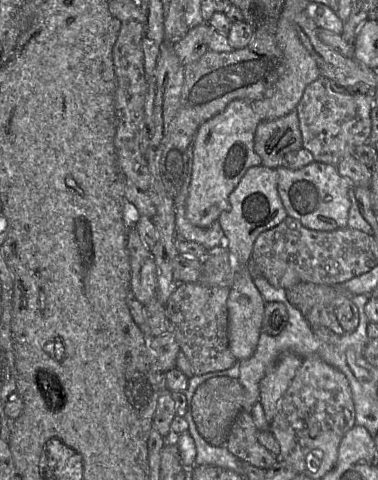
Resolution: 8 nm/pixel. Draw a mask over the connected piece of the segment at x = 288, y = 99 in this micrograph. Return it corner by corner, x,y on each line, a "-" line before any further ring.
280,17
276,26
276,40
285,59
285,71
272,89
272,93
261,100
236,99
211,119
204,122
196,132
193,142
193,172
186,200
186,217
195,226
207,228
218,221
220,214
230,208
229,195
238,185
247,170
261,165
261,158
255,152
255,132
258,125
269,119
284,116
295,111
306,87
321,76
315,59
301,44
293,25
285,17

